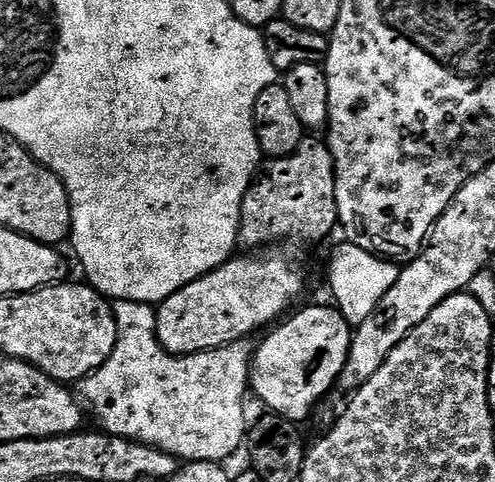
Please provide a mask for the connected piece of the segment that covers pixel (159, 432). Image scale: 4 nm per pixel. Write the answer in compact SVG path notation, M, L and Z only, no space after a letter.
M126 300L116 301L113 313L115 314L115 322L117 323L117 341L115 342L115 350L111 350L111 358L107 358L107 362L103 362L103 366L99 366L99 370L95 370L91 374L87 374L81 380L76 381L75 392L79 397L80 403L86 409L93 411L93 416L98 420L100 427L104 429L108 435L122 436L128 440L134 440L140 444L146 444L152 448L158 448L160 452L166 452L172 456L176 456L178 461L192 462L225 462L228 456L233 456L237 451L242 451L243 445L247 440L247 420L245 424L245 392L250 391L249 369L253 363L254 345L248 339L237 340L234 344L228 344L222 348L215 350L207 350L206 352L196 352L190 356L170 356L168 352L158 351L158 356L154 358L150 364L141 364L149 356L149 344L145 340L137 340L137 312L139 306L135 302L127 302Z

